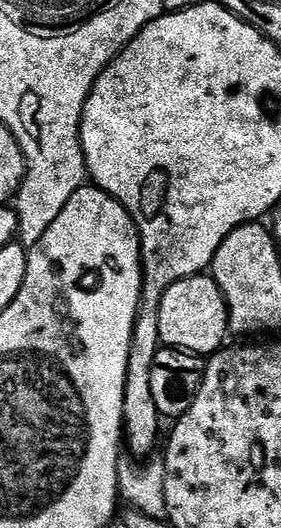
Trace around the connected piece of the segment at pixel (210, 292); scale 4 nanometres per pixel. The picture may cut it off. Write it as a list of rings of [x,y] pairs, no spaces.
[[[210,274],[190,276],[184,280],[173,282],[169,290],[159,303],[159,321],[161,322],[161,338],[168,348],[179,348],[183,352],[195,352],[204,358],[224,347],[226,336],[229,336],[229,321],[227,319],[227,303],[223,297],[223,291],[217,286],[215,277]]]

